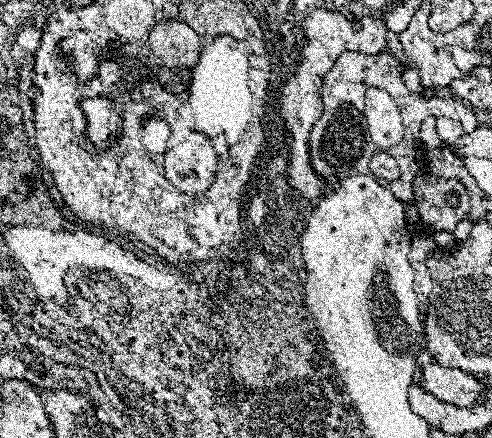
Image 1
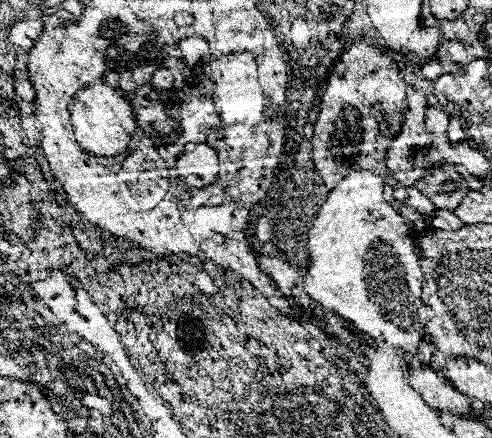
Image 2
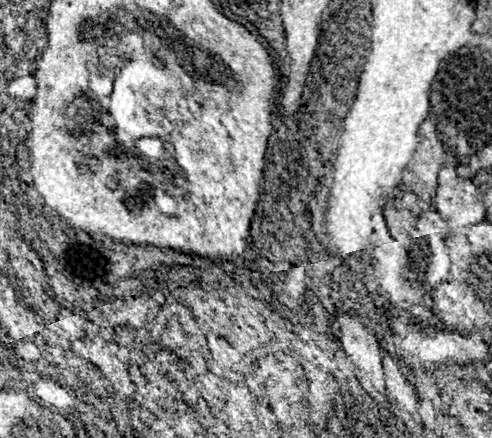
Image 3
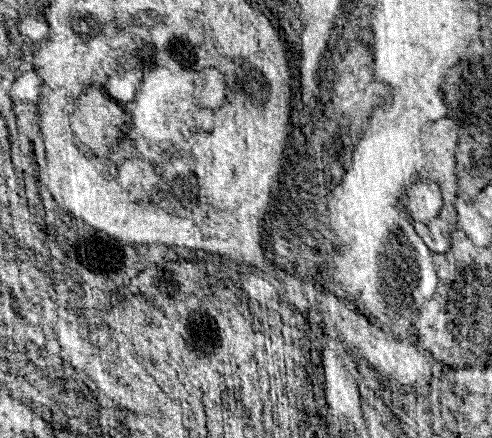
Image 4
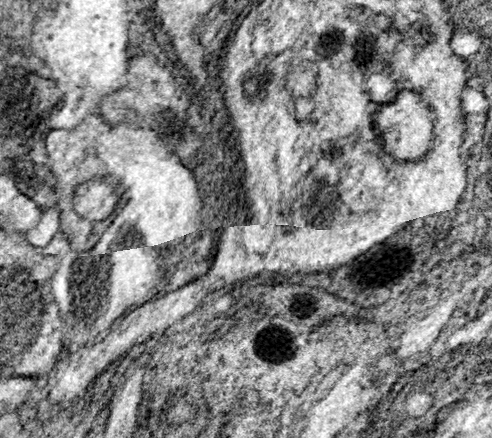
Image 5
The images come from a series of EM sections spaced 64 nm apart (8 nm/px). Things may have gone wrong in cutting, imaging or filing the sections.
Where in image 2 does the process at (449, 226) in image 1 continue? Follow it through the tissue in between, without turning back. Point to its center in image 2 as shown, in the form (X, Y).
(444, 187)

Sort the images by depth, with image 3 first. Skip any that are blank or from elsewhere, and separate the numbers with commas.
3, 4, 5, 2, 1

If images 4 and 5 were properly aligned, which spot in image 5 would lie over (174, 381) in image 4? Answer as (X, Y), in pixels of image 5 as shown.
(314, 384)

